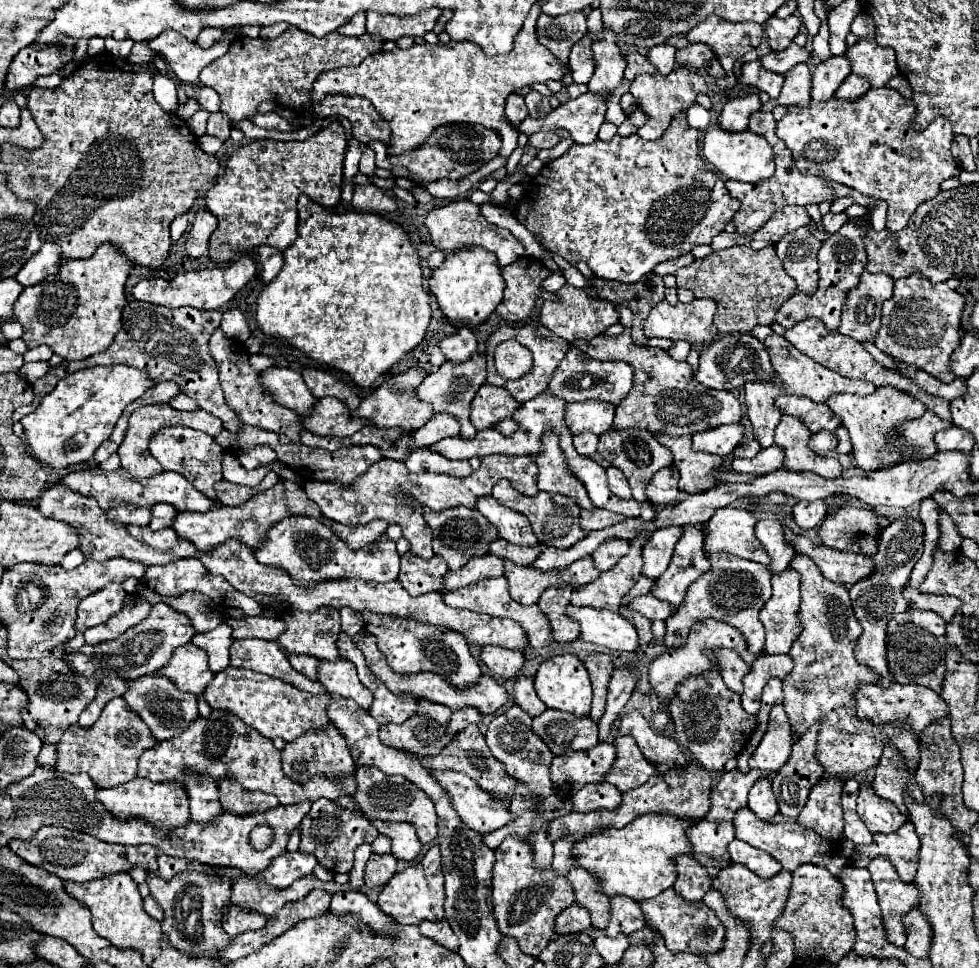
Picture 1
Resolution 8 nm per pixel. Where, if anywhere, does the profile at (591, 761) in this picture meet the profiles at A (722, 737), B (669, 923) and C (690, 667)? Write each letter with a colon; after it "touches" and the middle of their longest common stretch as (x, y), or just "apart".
A: apart
B: apart
C: apart

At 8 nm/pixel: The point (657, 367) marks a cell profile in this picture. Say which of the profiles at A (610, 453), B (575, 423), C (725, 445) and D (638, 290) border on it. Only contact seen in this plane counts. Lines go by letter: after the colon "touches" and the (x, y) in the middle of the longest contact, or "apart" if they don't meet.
A: touches (634, 427)
B: touches (613, 416)
C: touches (714, 426)
D: touches (631, 325)

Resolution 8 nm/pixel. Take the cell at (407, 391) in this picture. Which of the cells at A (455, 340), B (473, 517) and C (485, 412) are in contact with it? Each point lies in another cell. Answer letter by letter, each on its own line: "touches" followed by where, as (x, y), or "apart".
A: apart
B: apart
C: apart

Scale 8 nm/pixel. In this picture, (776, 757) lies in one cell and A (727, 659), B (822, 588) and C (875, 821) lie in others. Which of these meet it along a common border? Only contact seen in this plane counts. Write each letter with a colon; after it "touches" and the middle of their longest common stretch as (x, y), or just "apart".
A: apart
B: touches (787, 718)
C: apart

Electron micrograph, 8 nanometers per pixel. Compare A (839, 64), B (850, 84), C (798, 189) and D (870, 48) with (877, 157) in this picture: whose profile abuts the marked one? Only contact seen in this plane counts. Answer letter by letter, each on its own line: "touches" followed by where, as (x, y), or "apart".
A: touches (824, 102)
B: touches (854, 100)
C: touches (827, 179)
D: touches (878, 88)

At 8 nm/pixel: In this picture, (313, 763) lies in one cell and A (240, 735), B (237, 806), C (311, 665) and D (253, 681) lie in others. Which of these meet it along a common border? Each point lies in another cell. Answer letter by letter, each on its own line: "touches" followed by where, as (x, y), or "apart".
A: touches (308, 780)
B: apart
C: apart
D: touches (308, 732)

